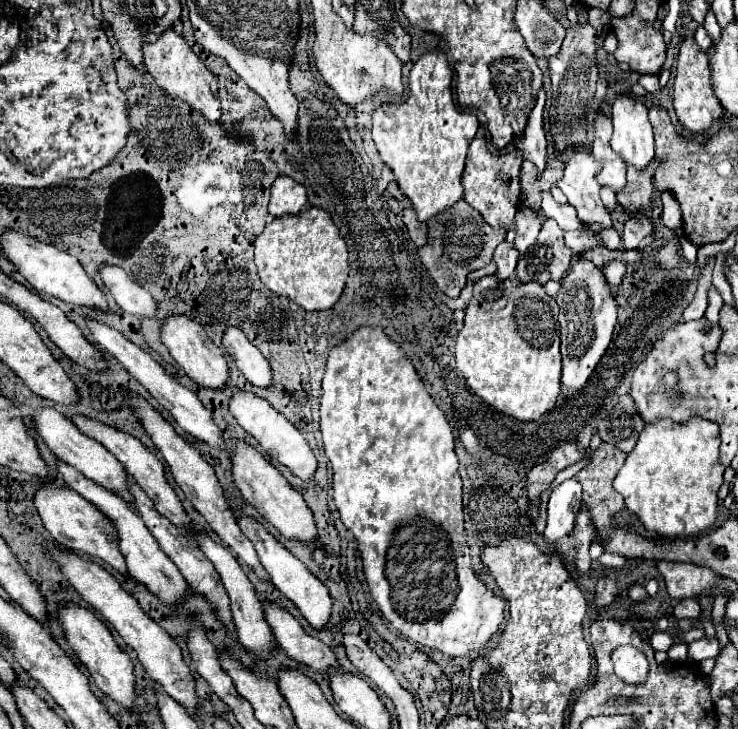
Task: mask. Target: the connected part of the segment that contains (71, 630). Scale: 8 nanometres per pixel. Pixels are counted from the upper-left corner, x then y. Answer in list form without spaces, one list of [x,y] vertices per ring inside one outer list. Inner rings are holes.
[[[68,603],[62,605],[60,609],[60,617],[58,617],[64,633],[66,633],[66,641],[70,643],[70,647],[76,651],[78,659],[86,665],[86,669],[90,671],[92,679],[96,681],[96,685],[108,695],[112,697],[118,705],[122,705],[124,709],[132,709],[134,701],[136,701],[136,677],[134,677],[134,665],[130,661],[130,657],[126,655],[126,651],[122,651],[118,647],[118,643],[114,641],[110,629],[106,627],[104,621],[100,621],[90,609],[78,607],[76,603]]]

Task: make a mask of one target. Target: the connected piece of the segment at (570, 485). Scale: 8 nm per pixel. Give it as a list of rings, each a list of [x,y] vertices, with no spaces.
[[[568,479],[552,491],[544,531],[544,539],[548,543],[554,543],[572,531],[580,505],[582,505],[582,485],[576,479]]]

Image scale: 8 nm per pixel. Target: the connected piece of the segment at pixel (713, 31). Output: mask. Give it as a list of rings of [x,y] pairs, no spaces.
[[[708,9],[708,13],[706,13],[702,25],[706,27],[706,31],[710,33],[710,37],[712,37],[714,45],[716,45],[716,41],[720,39],[720,31],[722,31],[722,29],[720,29],[720,25],[718,25],[718,21],[716,21],[716,17],[714,17],[714,13],[712,13],[712,9]]]

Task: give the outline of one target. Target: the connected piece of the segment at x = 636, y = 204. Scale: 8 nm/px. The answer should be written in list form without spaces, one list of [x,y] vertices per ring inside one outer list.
[[[652,159],[646,169],[632,169],[632,165],[628,167],[628,183],[616,197],[624,209],[628,209],[630,213],[638,213],[652,203],[652,175],[658,165],[660,161]]]

